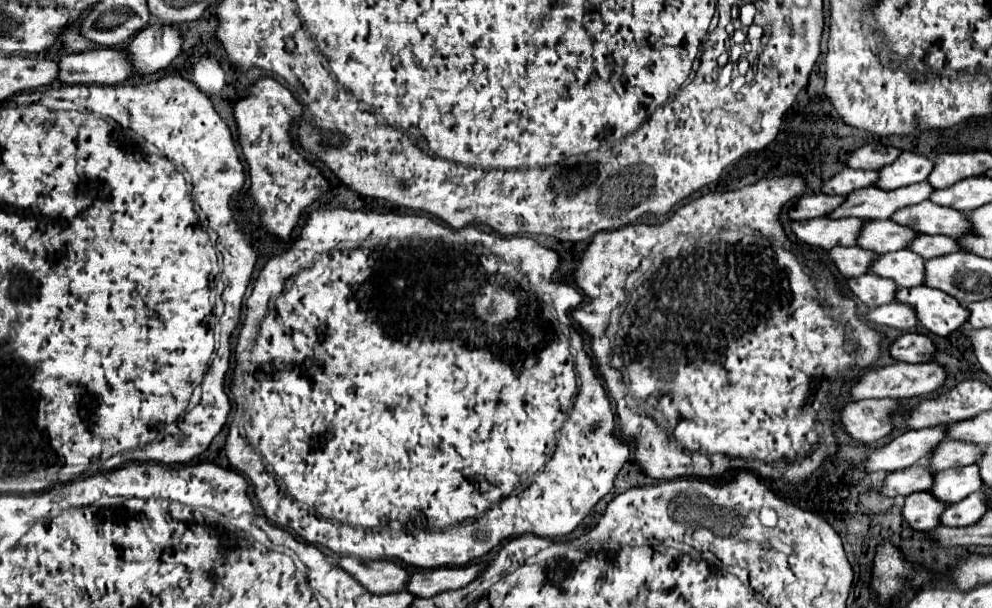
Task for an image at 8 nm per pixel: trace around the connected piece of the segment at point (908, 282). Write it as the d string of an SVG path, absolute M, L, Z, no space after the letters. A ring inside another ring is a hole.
M911 249L881 255L871 273L893 279L899 287L919 287L925 283L925 259Z

